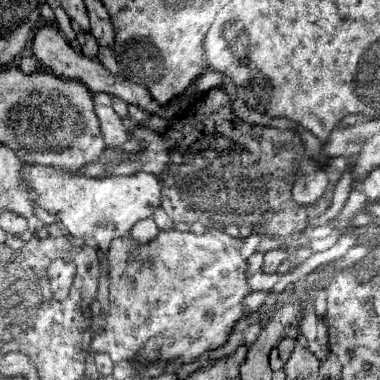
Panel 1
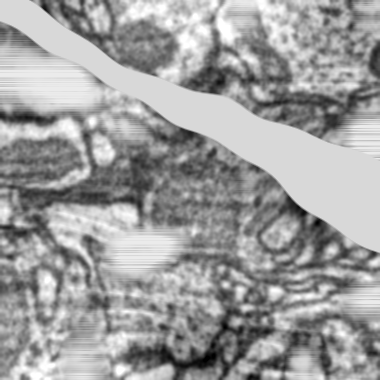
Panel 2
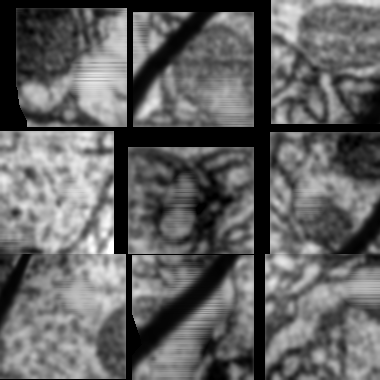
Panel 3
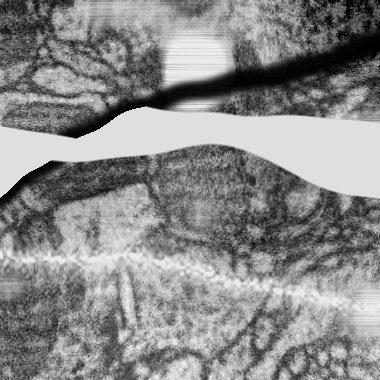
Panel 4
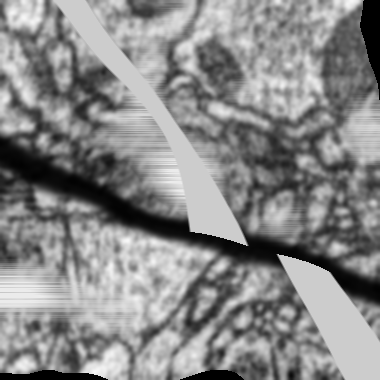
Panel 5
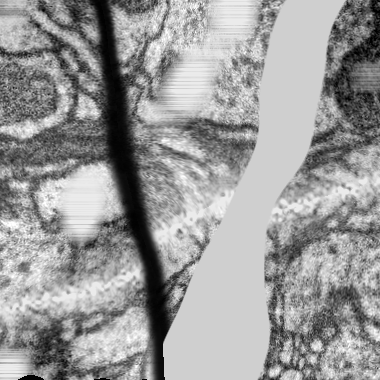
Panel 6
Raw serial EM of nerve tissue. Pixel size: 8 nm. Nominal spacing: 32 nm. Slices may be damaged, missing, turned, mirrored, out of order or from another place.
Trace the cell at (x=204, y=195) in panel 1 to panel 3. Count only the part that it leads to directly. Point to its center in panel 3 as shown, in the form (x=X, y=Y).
(x=222, y=69)

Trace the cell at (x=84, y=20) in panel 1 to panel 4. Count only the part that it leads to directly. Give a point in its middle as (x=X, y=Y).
(x=70, y=20)

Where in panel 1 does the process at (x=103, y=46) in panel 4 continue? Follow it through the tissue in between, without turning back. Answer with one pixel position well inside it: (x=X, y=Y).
(x=102, y=29)

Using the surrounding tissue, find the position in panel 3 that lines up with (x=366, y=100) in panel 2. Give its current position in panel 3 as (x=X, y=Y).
(x=222, y=172)

